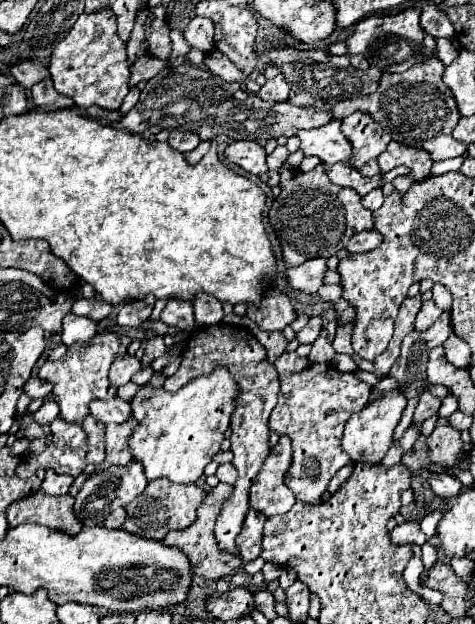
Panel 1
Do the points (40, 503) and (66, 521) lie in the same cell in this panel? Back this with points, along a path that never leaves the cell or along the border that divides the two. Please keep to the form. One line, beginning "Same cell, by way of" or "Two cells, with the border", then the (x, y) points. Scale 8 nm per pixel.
Same cell, by way of (49, 518)

